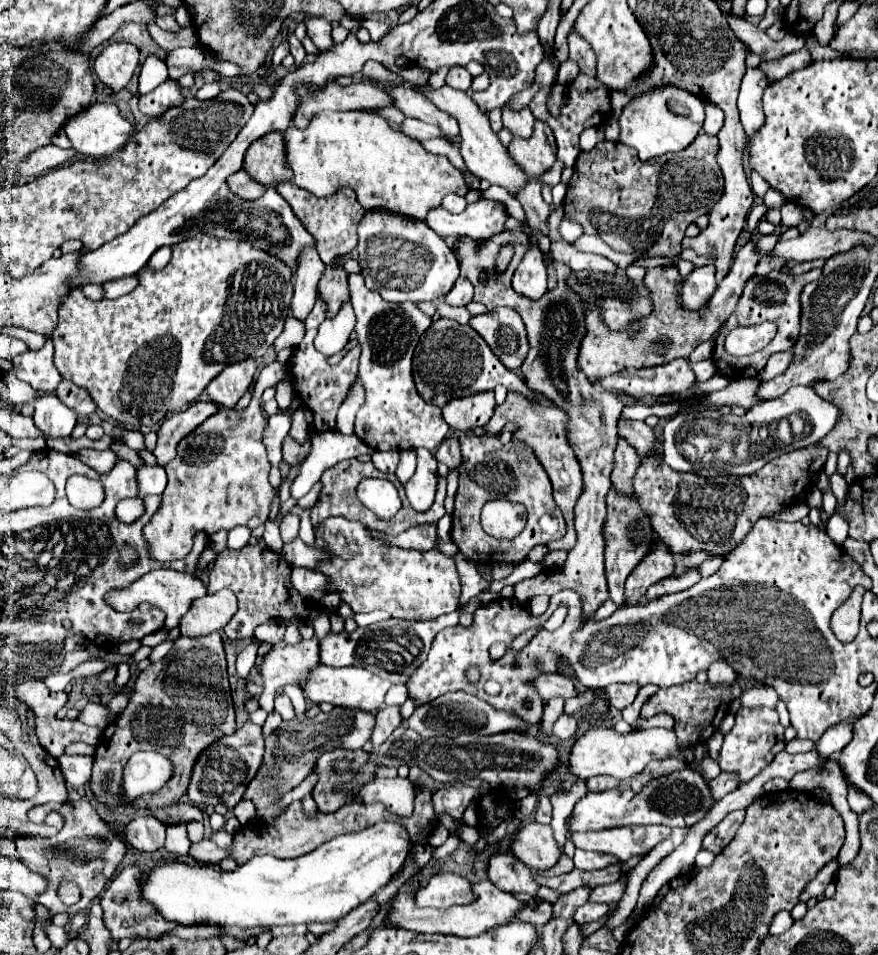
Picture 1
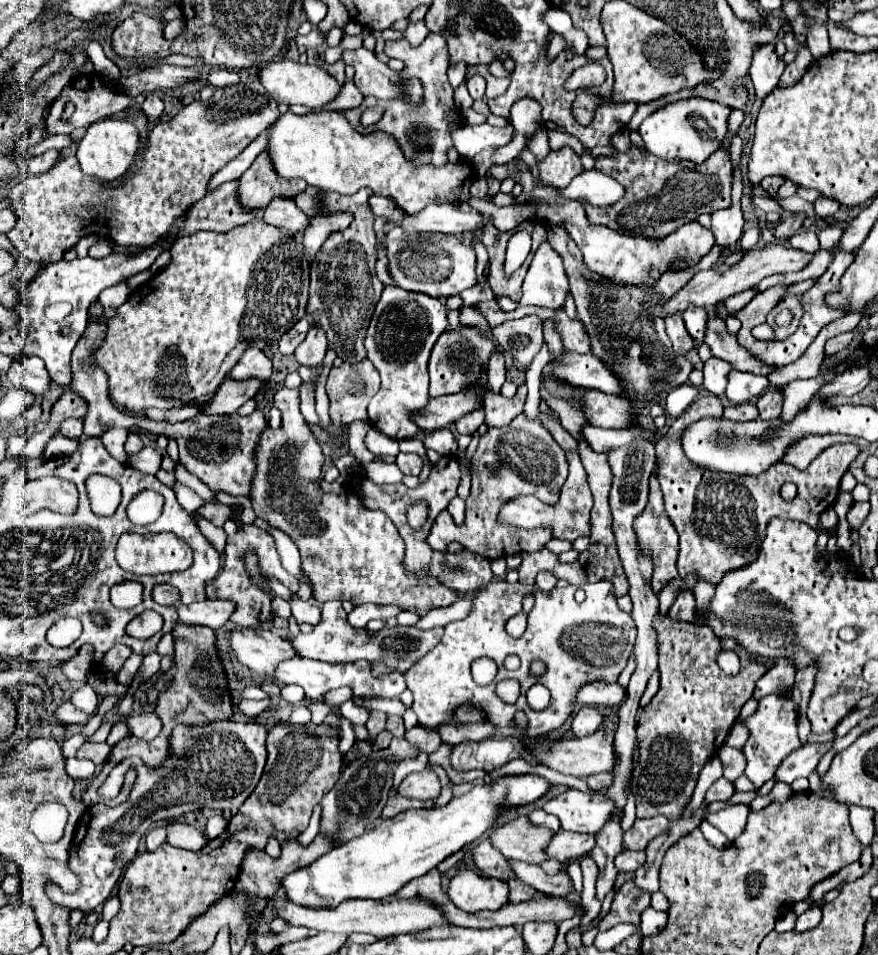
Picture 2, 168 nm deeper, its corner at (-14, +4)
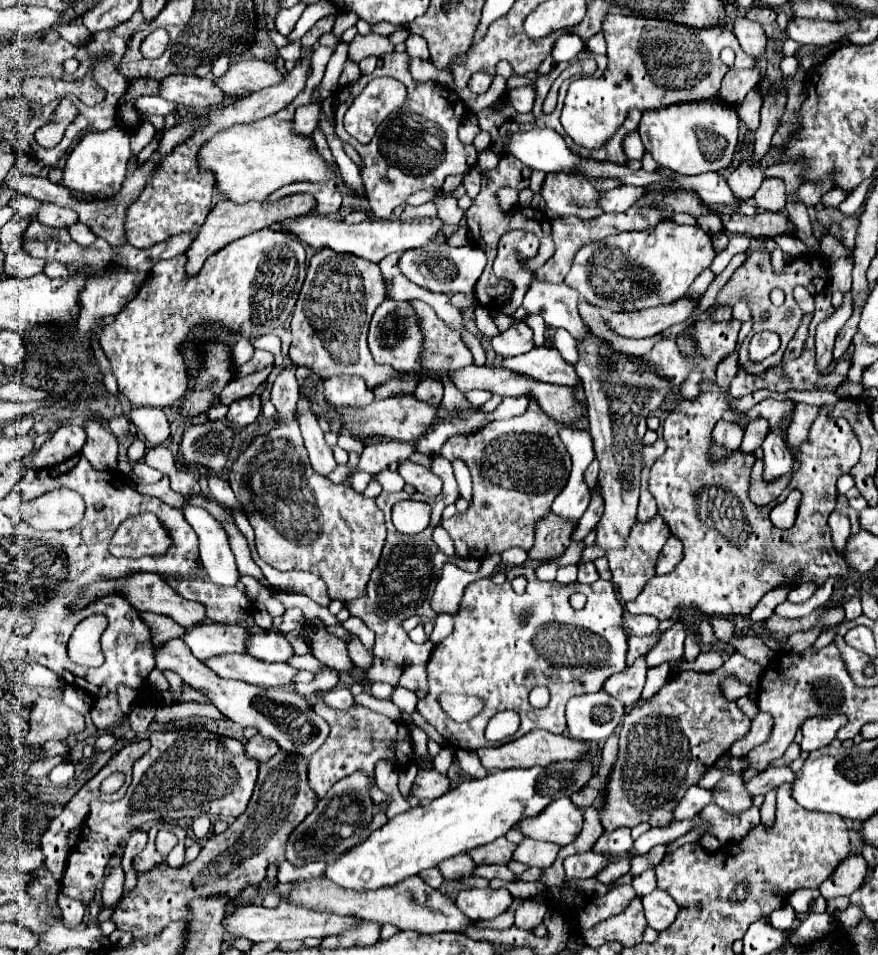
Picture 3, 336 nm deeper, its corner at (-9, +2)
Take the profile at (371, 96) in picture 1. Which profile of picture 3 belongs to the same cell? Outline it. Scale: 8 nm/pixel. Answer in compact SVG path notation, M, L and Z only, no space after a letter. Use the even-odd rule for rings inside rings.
M243 59L229 67L227 75L215 79L225 95L245 97L249 93L261 91L275 83L281 83L285 75L277 69L275 63L263 59Z

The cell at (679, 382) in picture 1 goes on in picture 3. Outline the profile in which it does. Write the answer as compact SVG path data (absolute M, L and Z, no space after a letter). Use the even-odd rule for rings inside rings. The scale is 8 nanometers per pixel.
M535 347L525 355L505 359L503 365L511 371L529 375L529 377L533 377L537 381L545 381L545 383L555 383L555 385L581 383L575 367L571 363L567 363L557 349Z

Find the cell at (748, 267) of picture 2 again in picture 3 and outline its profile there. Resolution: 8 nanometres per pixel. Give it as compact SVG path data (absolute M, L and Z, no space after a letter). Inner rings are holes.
M683 295L673 303L659 303L657 307L649 307L641 311L615 313L607 321L607 325L623 337L643 339L657 335L671 325L685 323L687 317L691 317L697 307L699 307L699 299Z

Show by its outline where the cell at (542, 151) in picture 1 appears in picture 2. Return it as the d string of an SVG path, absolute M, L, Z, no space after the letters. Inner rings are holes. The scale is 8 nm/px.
M564 147L560 151L550 151L550 155L538 165L538 171L546 185L566 187L584 169L578 155L570 147Z

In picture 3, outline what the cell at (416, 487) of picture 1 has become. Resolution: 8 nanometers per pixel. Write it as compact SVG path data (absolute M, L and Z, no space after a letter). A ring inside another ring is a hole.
M383 471L379 477L377 477L377 481L381 483L381 487L385 489L385 491L403 491L403 487L405 487L405 481L399 477L399 473L397 471Z

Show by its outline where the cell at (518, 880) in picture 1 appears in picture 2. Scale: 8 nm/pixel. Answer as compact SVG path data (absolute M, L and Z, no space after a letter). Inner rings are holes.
M484 837L480 839L472 849L472 861L476 865L478 871L482 871L482 875L486 877L498 877L502 881L514 877L514 873L508 869L508 861L490 845L490 841Z

